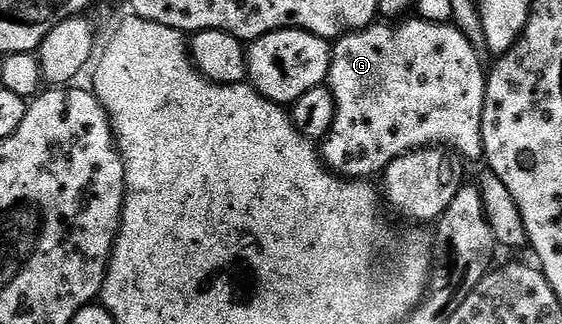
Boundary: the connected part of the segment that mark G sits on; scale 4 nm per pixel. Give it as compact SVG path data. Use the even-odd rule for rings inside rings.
M411 17L411 22L402 22L399 26L378 26L371 24L362 30L352 30L342 35L333 43L330 56L330 77L328 85L334 97L334 123L329 134L320 146L320 157L333 173L351 180L370 180L373 174L381 175L386 167L392 164L401 154L409 154L412 150L423 148L445 148L457 152L463 159L483 157L482 153L482 113L484 112L484 96L486 95L487 71L482 70L483 59L478 58L472 44L453 24L445 22L423 22L421 18Z

